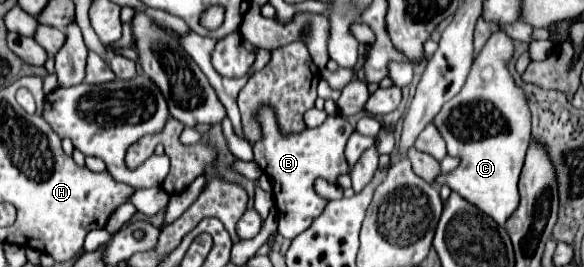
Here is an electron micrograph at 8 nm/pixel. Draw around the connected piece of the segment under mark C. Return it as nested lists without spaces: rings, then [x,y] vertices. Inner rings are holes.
[[[492,33],[490,39],[484,43],[482,51],[478,53],[472,71],[468,75],[468,81],[464,83],[464,89],[448,103],[444,103],[442,111],[434,117],[434,125],[442,133],[446,141],[448,155],[456,155],[462,159],[462,163],[450,171],[448,175],[440,175],[436,179],[436,187],[448,185],[452,191],[460,193],[466,201],[472,201],[480,211],[488,213],[496,223],[504,225],[512,213],[520,205],[520,191],[518,191],[518,179],[524,167],[526,149],[532,135],[532,113],[528,107],[526,93],[520,85],[516,85],[508,63],[514,55],[514,39],[506,33]]]

